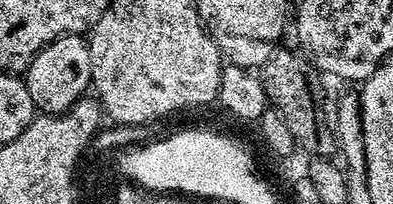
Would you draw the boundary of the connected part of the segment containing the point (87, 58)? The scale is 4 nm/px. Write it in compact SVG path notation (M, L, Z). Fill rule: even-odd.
M62 35L44 49L26 68L24 78L35 108L43 115L65 115L92 87L92 53L82 35Z

